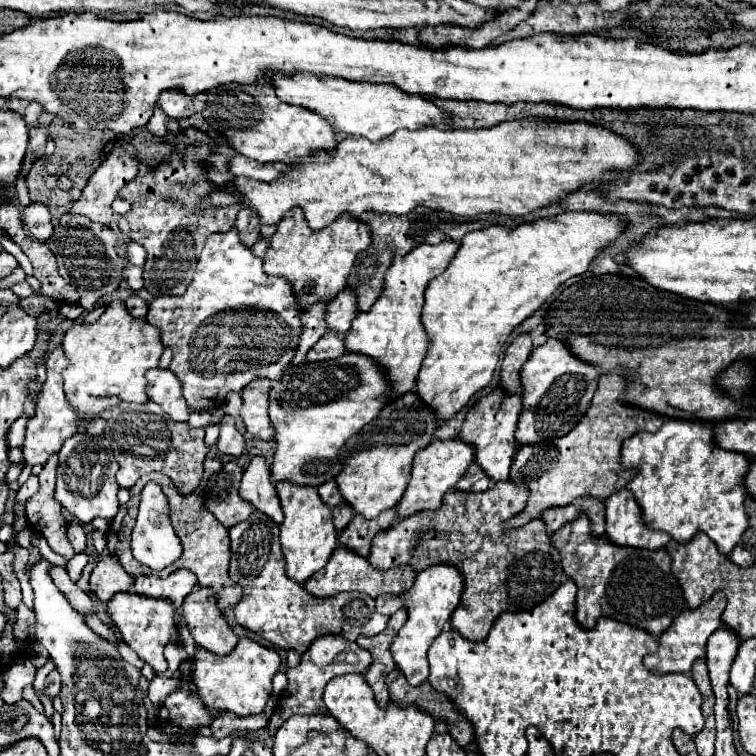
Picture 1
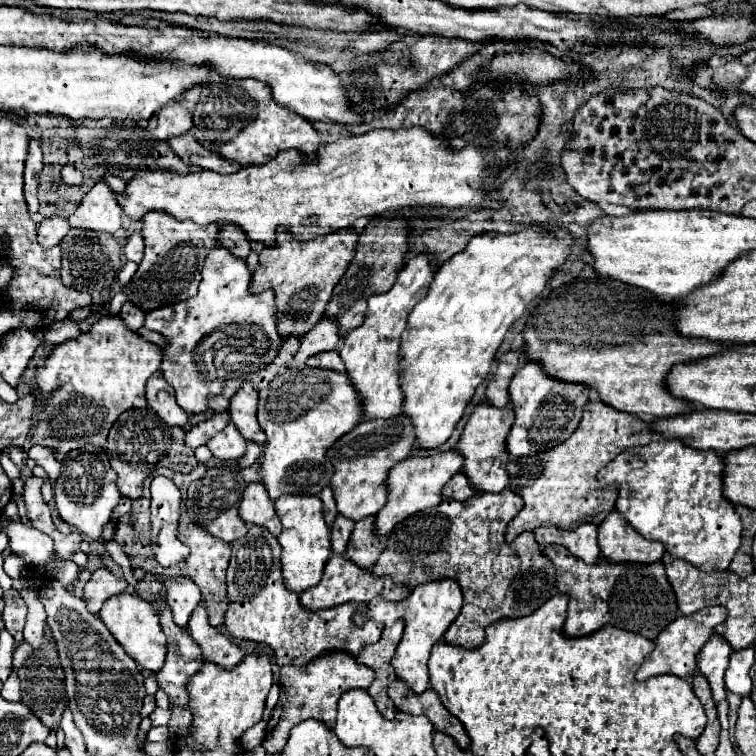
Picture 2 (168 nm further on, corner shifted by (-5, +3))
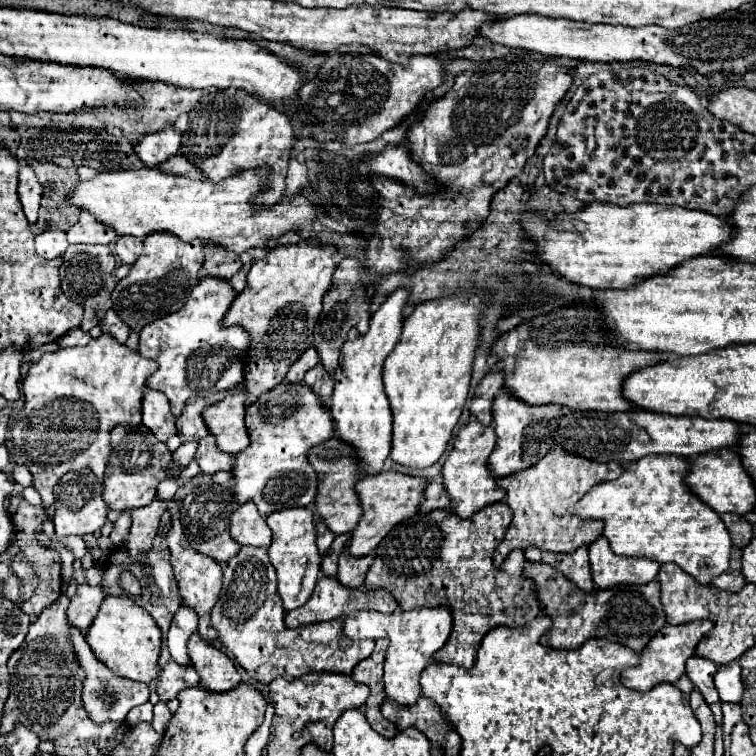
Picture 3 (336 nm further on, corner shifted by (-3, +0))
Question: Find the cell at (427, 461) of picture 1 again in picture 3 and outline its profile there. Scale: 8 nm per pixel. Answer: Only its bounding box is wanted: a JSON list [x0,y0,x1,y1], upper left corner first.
[350,471,428,557]

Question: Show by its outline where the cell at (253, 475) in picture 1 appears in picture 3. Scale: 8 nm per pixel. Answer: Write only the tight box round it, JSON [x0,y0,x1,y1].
[230,503,270,547]

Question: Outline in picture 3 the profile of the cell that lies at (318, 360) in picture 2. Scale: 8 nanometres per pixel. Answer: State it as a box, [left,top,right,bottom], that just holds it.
[304,365,334,403]

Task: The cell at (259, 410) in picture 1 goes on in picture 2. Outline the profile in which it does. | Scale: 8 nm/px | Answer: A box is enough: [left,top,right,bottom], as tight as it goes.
[228,380,264,444]

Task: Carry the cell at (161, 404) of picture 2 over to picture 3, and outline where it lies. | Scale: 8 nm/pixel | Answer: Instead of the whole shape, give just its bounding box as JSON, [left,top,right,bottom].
[142,389,176,441]

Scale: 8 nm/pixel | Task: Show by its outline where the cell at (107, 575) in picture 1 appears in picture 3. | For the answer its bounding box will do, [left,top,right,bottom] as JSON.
[68,583,106,631]

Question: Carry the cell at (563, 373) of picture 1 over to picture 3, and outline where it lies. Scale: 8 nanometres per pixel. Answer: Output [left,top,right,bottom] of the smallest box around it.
[490,389,566,477]

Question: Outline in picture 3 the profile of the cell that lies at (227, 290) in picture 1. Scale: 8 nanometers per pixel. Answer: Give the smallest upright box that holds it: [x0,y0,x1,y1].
[138,277,250,417]

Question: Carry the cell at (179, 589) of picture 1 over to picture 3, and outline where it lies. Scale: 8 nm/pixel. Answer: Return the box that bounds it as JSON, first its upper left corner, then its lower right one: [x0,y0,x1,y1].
[166,605,198,665]

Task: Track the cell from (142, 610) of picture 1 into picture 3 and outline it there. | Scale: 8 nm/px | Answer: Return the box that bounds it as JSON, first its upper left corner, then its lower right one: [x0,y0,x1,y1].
[86,595,162,683]

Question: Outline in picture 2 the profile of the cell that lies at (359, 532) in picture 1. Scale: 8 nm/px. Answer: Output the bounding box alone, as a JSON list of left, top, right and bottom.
[344,518,386,570]

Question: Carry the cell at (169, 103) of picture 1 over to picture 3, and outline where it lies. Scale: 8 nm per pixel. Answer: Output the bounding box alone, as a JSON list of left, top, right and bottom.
[138,125,180,167]

